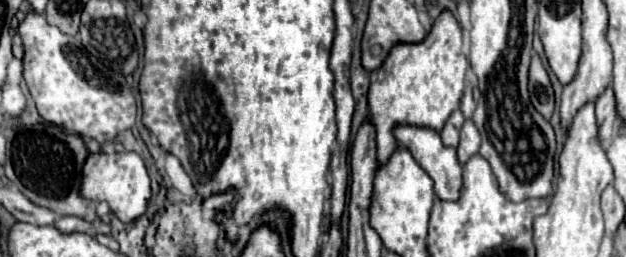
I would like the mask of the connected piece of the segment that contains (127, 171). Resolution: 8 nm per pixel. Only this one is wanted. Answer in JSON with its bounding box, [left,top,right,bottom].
[81,152,151,222]

